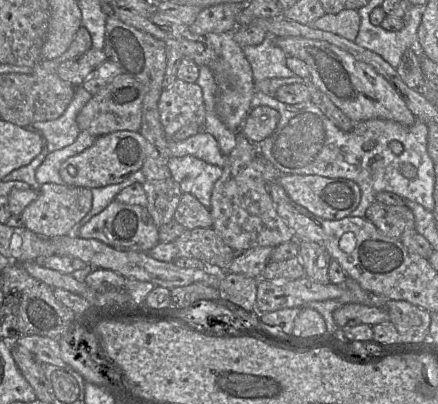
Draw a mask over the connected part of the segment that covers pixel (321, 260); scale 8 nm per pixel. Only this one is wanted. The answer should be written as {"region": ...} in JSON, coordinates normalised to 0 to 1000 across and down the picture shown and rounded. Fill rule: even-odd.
{"region":[[[683,597],[680,639],[689,651],[699,683],[733,700],[753,700],[749,663],[756,636],[733,606],[710,597]]]}

